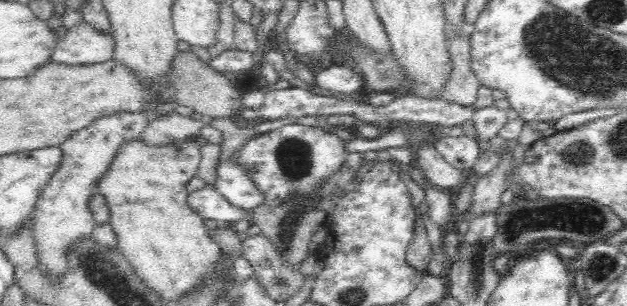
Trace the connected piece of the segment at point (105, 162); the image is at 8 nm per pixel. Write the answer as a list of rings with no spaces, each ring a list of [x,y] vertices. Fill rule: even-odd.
[[[144,112],[113,113],[98,118],[88,127],[72,132],[60,144],[60,164],[42,188],[32,215],[37,258],[47,275],[63,277],[70,268],[67,252],[71,251],[75,244],[92,239],[96,225],[89,209],[89,200],[98,192],[97,184],[111,168],[119,148],[127,142],[140,140],[149,122]]]

